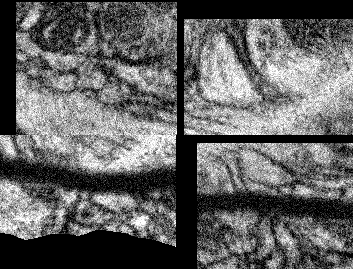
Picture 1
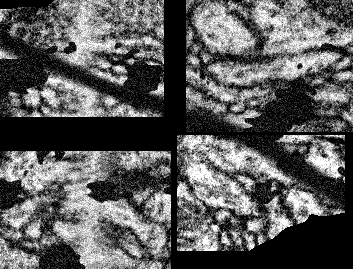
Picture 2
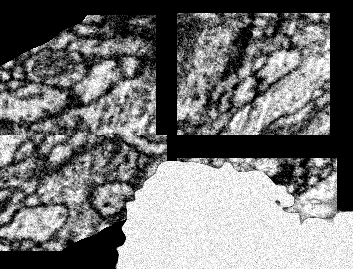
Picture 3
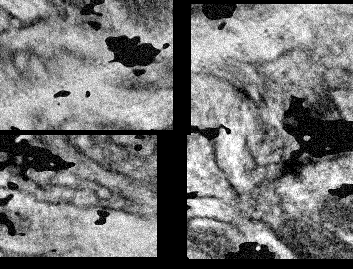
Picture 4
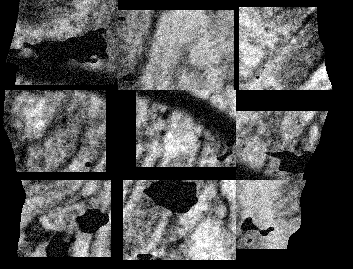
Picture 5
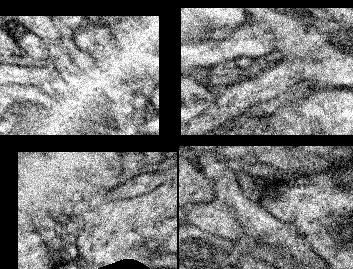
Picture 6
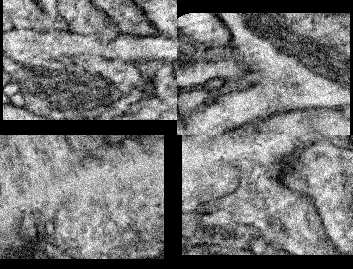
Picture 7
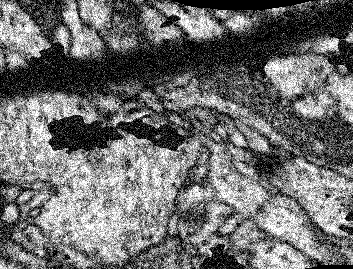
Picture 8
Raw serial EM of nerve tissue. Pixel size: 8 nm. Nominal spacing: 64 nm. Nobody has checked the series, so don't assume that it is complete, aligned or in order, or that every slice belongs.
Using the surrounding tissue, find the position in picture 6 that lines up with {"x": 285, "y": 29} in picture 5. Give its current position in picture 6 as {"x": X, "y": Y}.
{"x": 312, "y": 239}

